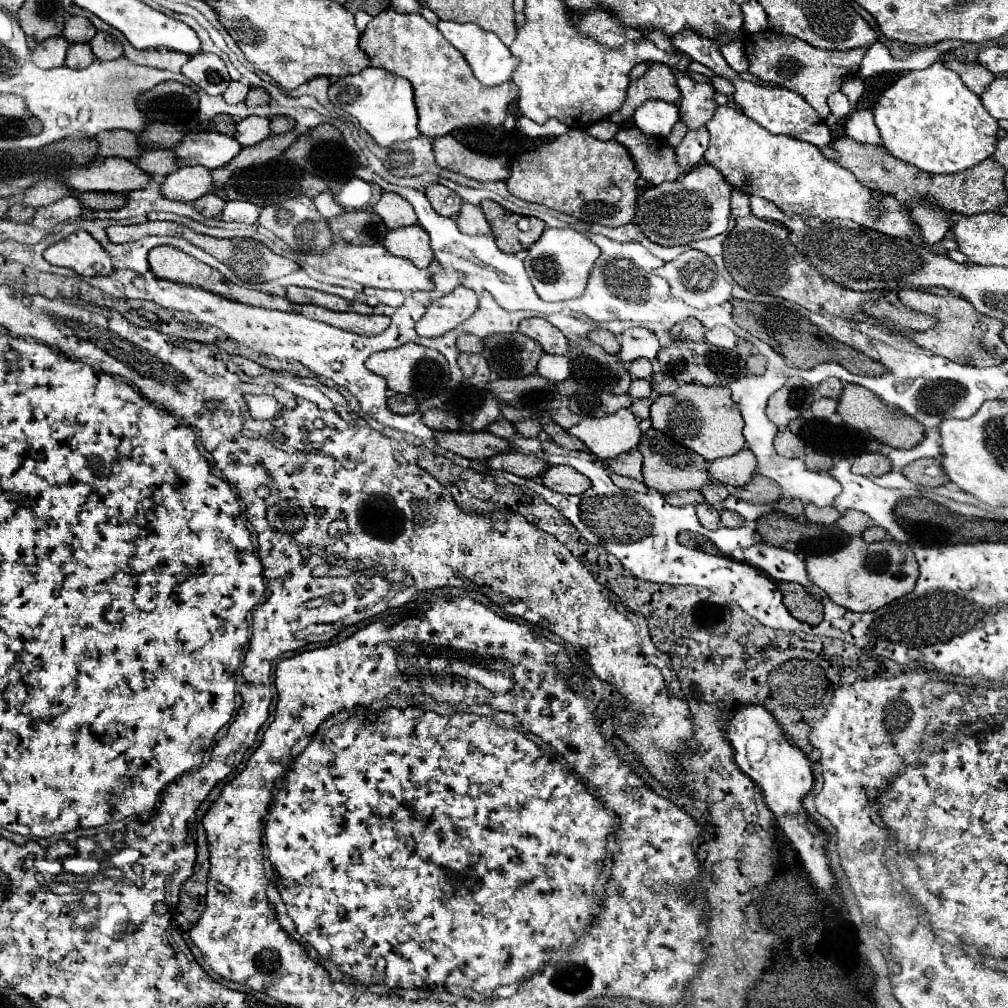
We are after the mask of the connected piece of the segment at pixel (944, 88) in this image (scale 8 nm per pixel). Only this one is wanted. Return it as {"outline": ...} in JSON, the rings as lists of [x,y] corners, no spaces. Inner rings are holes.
{"outline":[[[940,60],[924,70],[906,72],[874,106],[874,120],[884,148],[924,172],[962,172],[990,158],[996,148],[998,122],[988,116],[980,98],[964,86],[960,76]]]}

